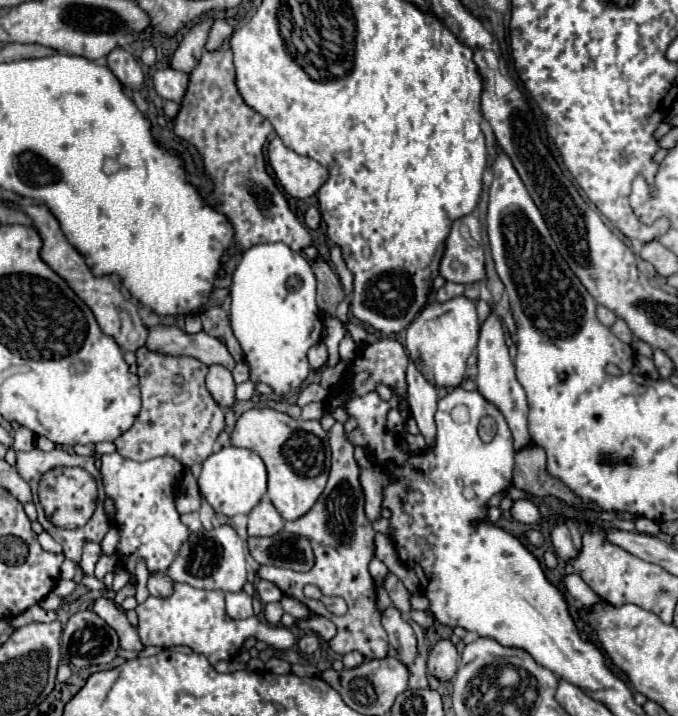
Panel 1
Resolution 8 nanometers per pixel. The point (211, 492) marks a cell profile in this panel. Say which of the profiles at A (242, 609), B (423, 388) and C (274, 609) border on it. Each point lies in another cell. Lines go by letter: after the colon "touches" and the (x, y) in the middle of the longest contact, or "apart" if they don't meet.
A: apart
B: apart
C: apart

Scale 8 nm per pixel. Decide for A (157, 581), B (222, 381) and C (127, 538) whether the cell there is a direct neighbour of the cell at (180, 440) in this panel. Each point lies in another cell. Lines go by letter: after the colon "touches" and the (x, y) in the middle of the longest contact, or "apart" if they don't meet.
A: apart
B: touches (210, 393)
C: touches (151, 458)

